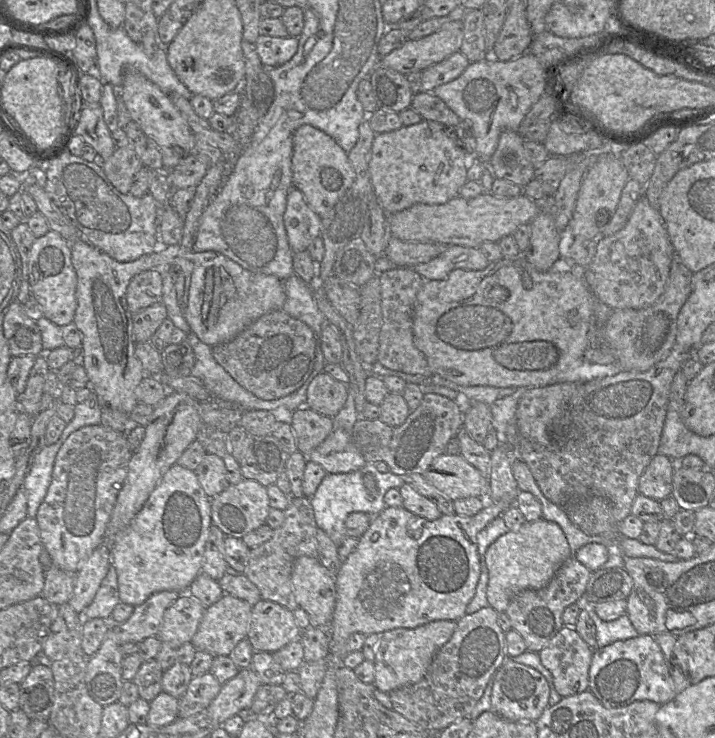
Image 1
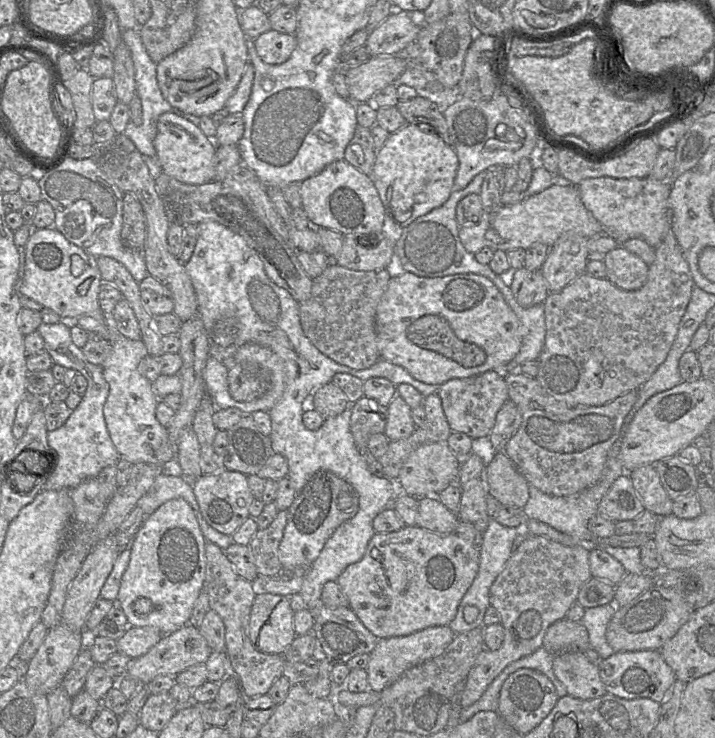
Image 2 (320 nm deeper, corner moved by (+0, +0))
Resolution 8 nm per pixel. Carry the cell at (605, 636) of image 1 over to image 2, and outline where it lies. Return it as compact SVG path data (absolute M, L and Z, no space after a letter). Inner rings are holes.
M613 599L606 605L585 608L585 613L581 620L581 623L588 631L590 647L593 648L603 660L616 653L606 639L607 626L616 611L616 601Z

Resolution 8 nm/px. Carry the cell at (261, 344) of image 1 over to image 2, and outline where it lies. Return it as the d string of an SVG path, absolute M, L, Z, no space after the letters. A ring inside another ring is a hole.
M234 357L223 361L228 369L228 390L233 399L250 402L262 397L271 388L267 370L253 363L236 363Z

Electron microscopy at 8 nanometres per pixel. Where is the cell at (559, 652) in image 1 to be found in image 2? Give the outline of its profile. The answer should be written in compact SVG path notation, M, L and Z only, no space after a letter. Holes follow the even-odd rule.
M567 651L554 655L553 671L558 680L565 686L567 694L574 698L591 700L607 693L600 678L599 667L590 662L584 652Z

